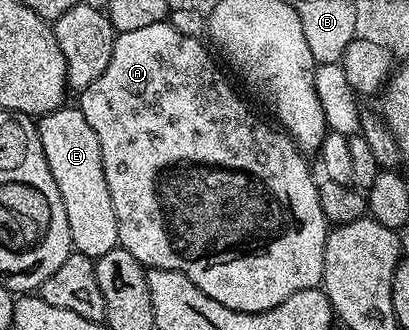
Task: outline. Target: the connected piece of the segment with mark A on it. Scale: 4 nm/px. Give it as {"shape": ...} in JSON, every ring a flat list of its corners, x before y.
{"shape":[[169,20,161,21,160,23,151,23,149,27,140,27,136,31,124,31,123,33,117,34,114,39,114,46,112,47,112,63,108,63,104,75,100,75,100,79,96,79,96,83,91,83,87,89,81,90,79,97,82,98,76,101,76,105,77,108,81,109,84,119,88,119,88,124,92,127,92,131,96,131,96,139,100,139,100,155,104,163,104,179,108,179,108,191,112,194,112,207,116,207,119,246,128,251,132,251,132,255,136,255,138,262,144,266,152,269,180,271,185,277,192,279,192,283,196,283,196,287,200,287,200,291,204,291,204,295,216,299,216,303,224,303,224,307,232,307,236,311,244,311,245,313,268,311,272,307,284,303,284,299,296,295,296,291,317,289,322,284,324,247,326,246,328,222,320,207,318,181,316,177,310,174,310,165,306,162,309,161,307,154,298,148,297,143,290,137,290,134,287,133,285,129,279,127,277,124,271,123,269,120,267,120,268,122,261,121,261,119,246,106,245,99,230,86,229,79,218,70,218,65,214,62,213,55,201,45,202,43,203,42,197,37,189,37,188,35,182,35,180,31,176,31,176,27,172,27]]}

